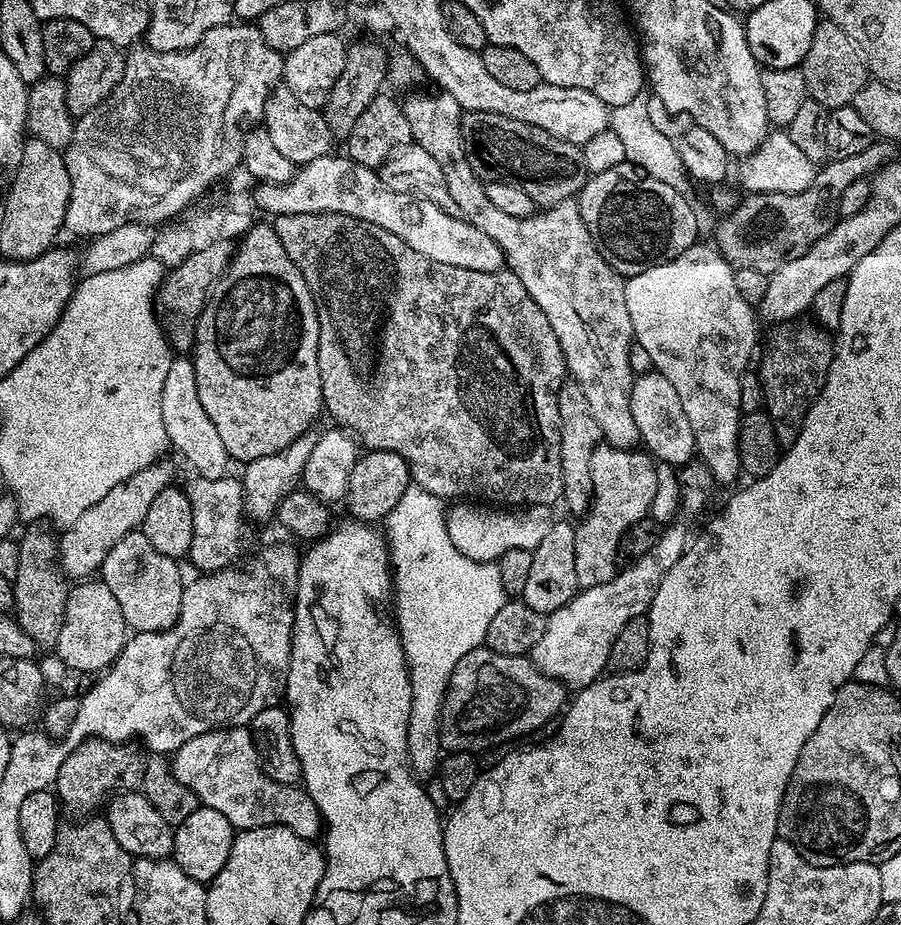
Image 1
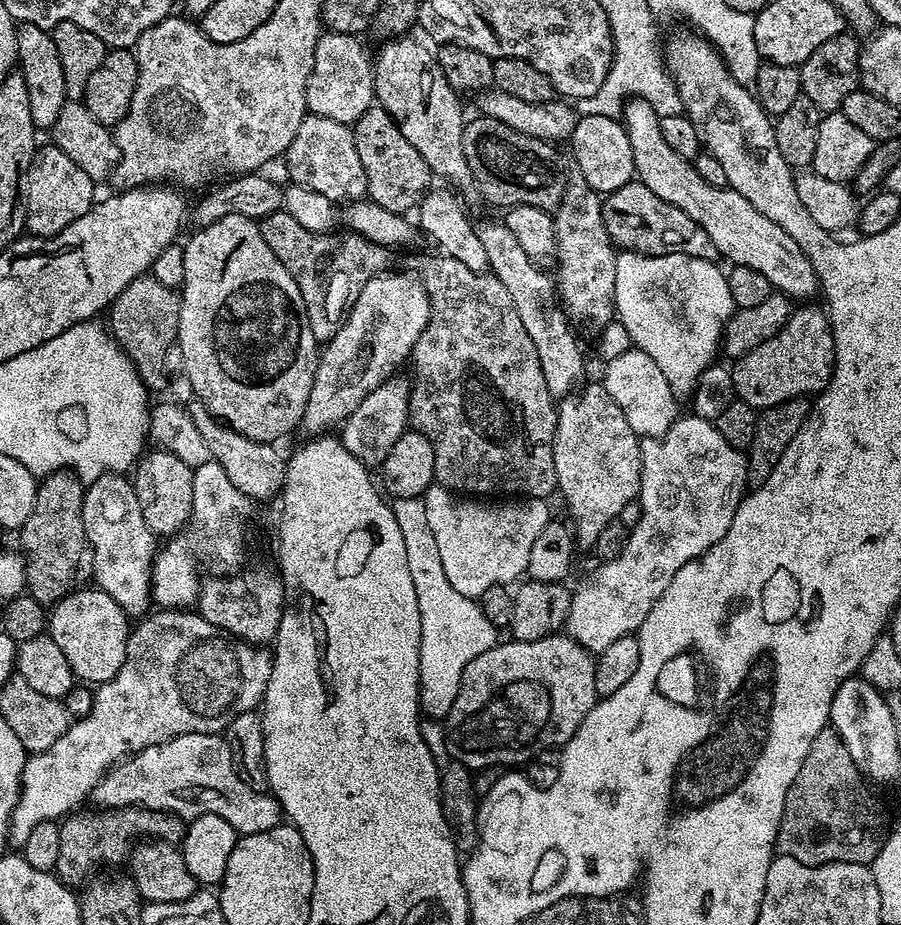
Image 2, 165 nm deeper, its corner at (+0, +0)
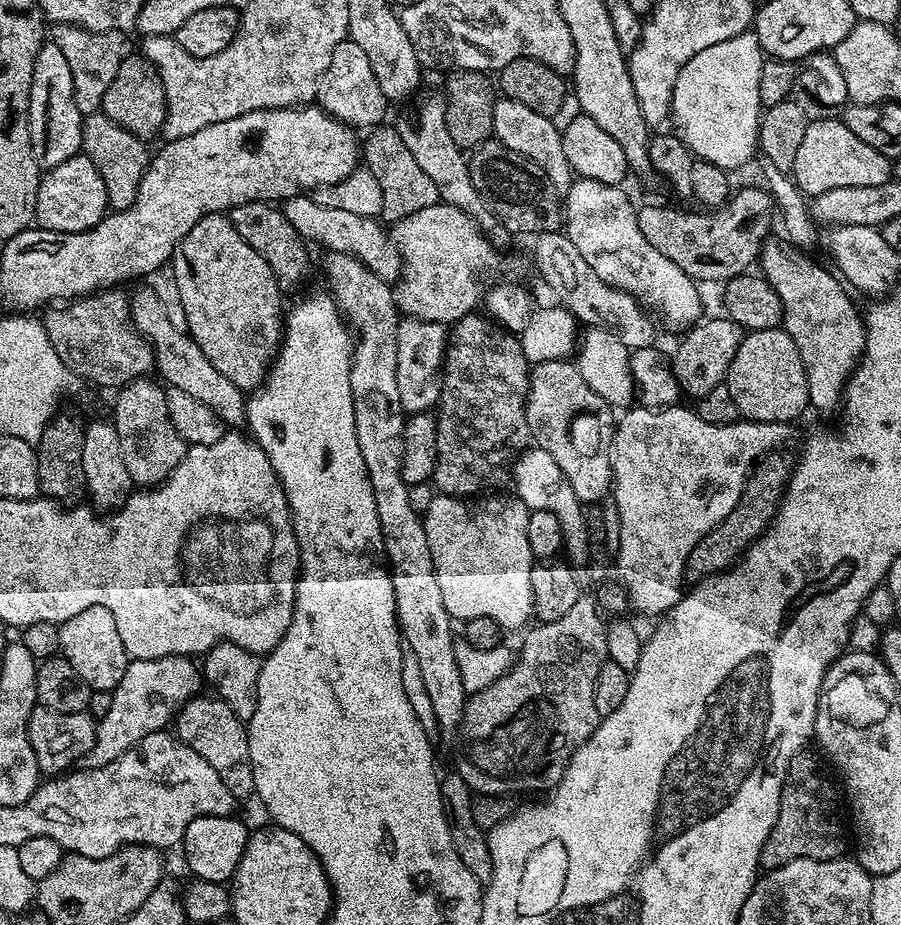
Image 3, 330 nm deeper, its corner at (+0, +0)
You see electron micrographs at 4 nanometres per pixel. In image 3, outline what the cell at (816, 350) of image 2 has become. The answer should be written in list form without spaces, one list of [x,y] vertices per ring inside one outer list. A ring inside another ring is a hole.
[[[783,327],[748,332],[740,341],[738,354],[730,362],[726,383],[741,417],[767,424],[791,425],[804,411],[809,411],[806,370],[794,346],[794,338]]]

